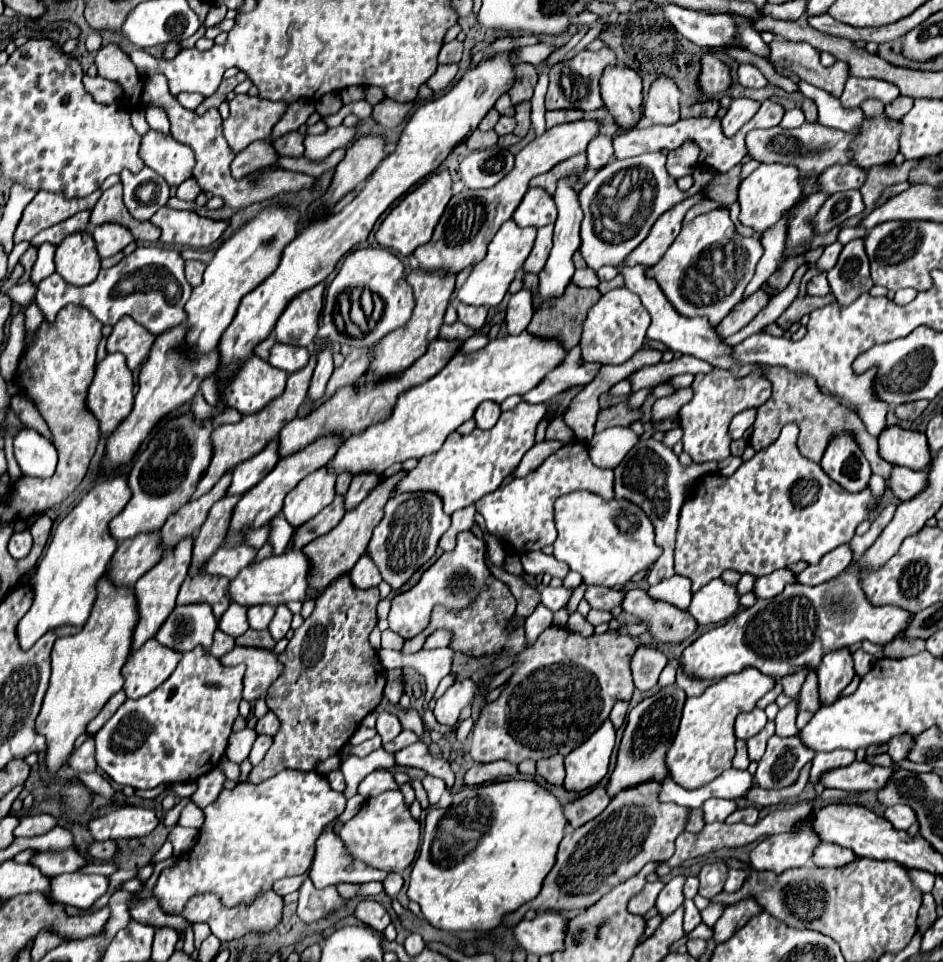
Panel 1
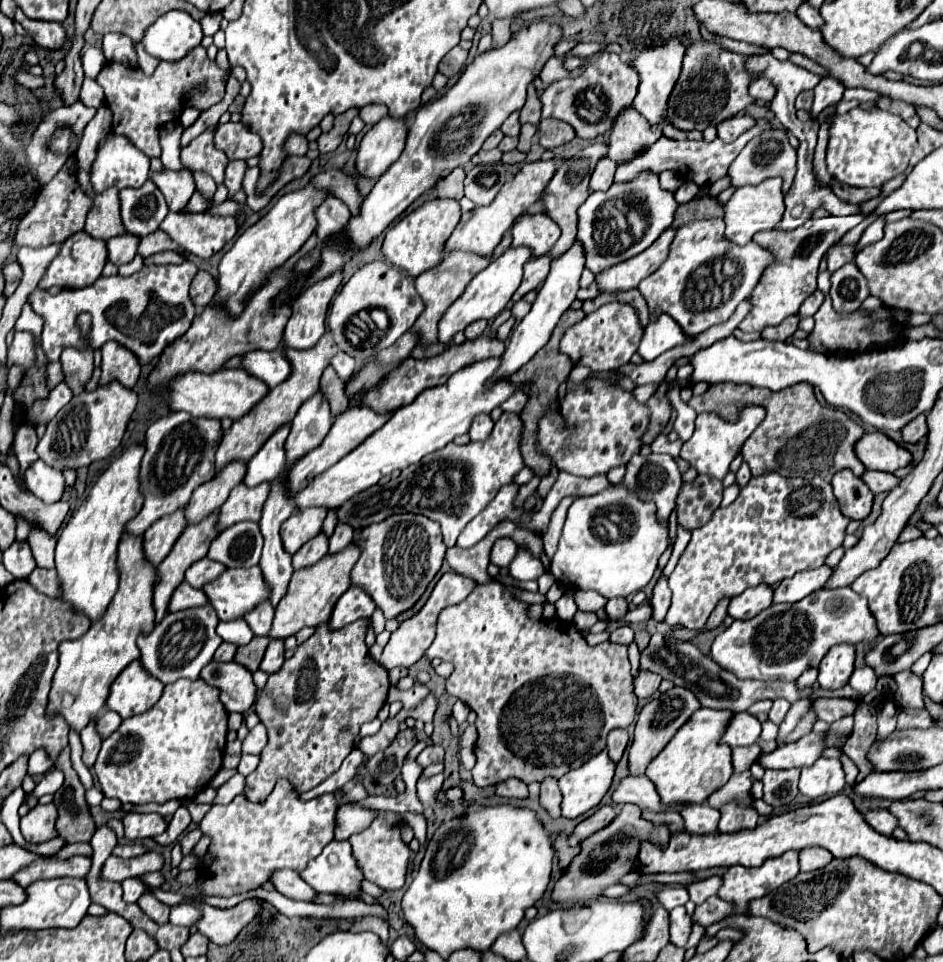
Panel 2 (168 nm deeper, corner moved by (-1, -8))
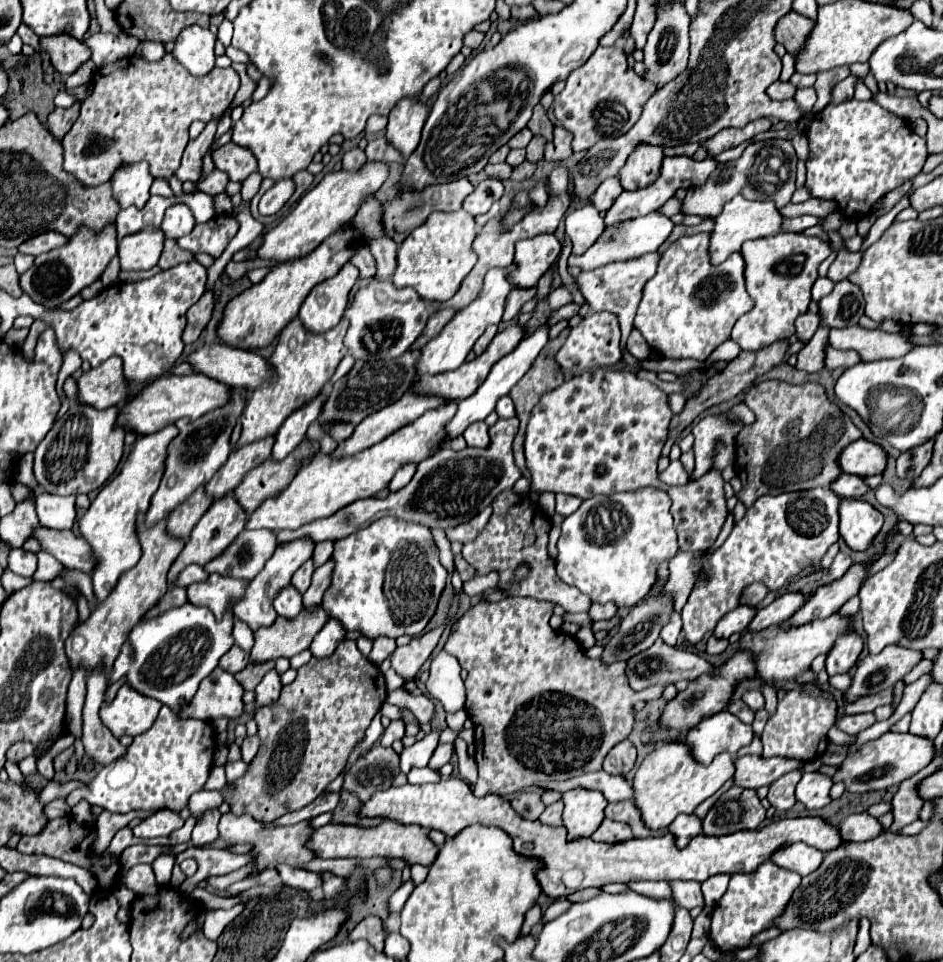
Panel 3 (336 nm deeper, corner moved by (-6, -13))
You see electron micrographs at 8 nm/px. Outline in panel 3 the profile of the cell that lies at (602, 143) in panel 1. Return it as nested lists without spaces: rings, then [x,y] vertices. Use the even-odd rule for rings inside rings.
[[[614,177],[614,179],[606,179],[606,181],[596,189],[596,193],[592,195],[592,203],[594,203],[594,207],[596,207],[600,213],[604,213],[604,211],[608,211],[608,209],[612,207],[614,199],[618,199],[620,193],[622,193],[622,185],[618,183],[618,179],[616,179],[616,177]]]

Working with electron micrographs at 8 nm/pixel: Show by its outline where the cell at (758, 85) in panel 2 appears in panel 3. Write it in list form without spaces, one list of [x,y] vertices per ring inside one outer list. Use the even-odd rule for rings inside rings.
[[[776,81],[776,83],[772,83],[772,85],[768,87],[768,95],[770,95],[772,99],[776,99],[776,101],[792,99],[794,93],[796,93],[796,87],[794,87],[790,81],[788,81],[788,83],[784,83],[784,81]]]

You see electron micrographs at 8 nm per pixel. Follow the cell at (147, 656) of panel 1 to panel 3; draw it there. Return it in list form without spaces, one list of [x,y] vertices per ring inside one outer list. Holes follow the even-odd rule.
[[[120,687],[114,701],[102,705],[100,719],[116,739],[122,735],[136,737],[152,727],[160,707],[162,703],[156,699],[146,699],[146,695],[130,691],[130,687]]]

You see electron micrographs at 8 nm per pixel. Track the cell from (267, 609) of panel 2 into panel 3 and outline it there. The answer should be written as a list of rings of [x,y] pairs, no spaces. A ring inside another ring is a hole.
[[[290,543],[290,547],[278,547],[274,551],[274,555],[266,561],[264,569],[248,583],[246,587],[246,593],[238,599],[238,603],[234,605],[234,615],[236,619],[248,623],[248,627],[252,631],[260,629],[260,627],[268,627],[276,621],[276,611],[272,607],[272,601],[276,599],[276,595],[282,591],[282,587],[288,587],[290,585],[290,579],[294,575],[294,571],[306,563],[310,557],[312,557],[312,549],[314,549],[314,543]]]

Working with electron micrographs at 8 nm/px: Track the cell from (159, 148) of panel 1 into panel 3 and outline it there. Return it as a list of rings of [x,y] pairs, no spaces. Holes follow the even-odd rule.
[[[178,203],[166,211],[164,221],[162,221],[162,231],[168,239],[180,239],[180,237],[188,235],[194,229],[194,225],[196,225],[196,221],[194,221],[192,211],[186,205]]]

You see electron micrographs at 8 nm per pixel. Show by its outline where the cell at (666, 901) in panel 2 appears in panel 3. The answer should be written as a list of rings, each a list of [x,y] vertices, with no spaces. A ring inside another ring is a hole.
[[[632,881],[626,885],[628,889],[638,891],[640,895],[650,895],[654,899],[670,899],[670,885],[666,881]]]

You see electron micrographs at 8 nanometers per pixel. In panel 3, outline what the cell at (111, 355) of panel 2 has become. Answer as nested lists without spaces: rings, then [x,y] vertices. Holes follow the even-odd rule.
[[[110,357],[100,367],[84,371],[76,385],[78,403],[90,405],[94,409],[122,405],[128,397],[128,385],[124,383],[122,375],[122,361],[118,357]]]

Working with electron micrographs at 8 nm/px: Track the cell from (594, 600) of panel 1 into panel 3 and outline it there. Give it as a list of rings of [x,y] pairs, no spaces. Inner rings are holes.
[[[514,489],[502,491],[492,501],[492,517],[490,523],[478,533],[474,541],[464,543],[462,557],[476,569],[476,575],[486,575],[490,571],[498,573],[498,589],[508,593],[510,597],[532,597],[540,601],[550,601],[554,605],[564,607],[568,613],[582,613],[590,607],[590,599],[574,587],[566,587],[554,571],[554,561],[548,555],[548,535],[550,535],[552,519],[542,511],[540,503],[534,501],[528,493],[516,493]],[[520,565],[528,565],[530,573],[522,581],[514,581],[514,571]]]

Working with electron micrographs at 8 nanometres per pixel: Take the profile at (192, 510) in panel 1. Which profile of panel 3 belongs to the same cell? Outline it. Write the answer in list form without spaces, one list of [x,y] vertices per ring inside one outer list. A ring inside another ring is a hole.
[[[274,435],[260,439],[258,443],[248,443],[240,449],[234,449],[230,453],[228,461],[210,479],[210,483],[206,483],[208,495],[212,495],[214,499],[220,499],[228,491],[236,489],[242,483],[246,471],[258,467],[262,461],[266,461],[270,457],[272,445],[274,445]]]

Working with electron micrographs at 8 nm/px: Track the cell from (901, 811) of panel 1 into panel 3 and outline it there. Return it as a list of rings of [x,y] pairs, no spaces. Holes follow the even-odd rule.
[[[856,813],[856,815],[848,815],[838,825],[838,831],[842,841],[870,841],[874,835],[882,831],[882,827],[868,813]]]

